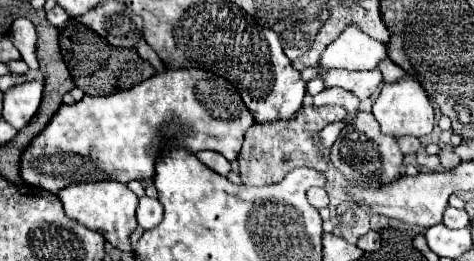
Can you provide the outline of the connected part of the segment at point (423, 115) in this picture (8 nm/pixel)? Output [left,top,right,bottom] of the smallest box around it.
[372,76,434,138]

